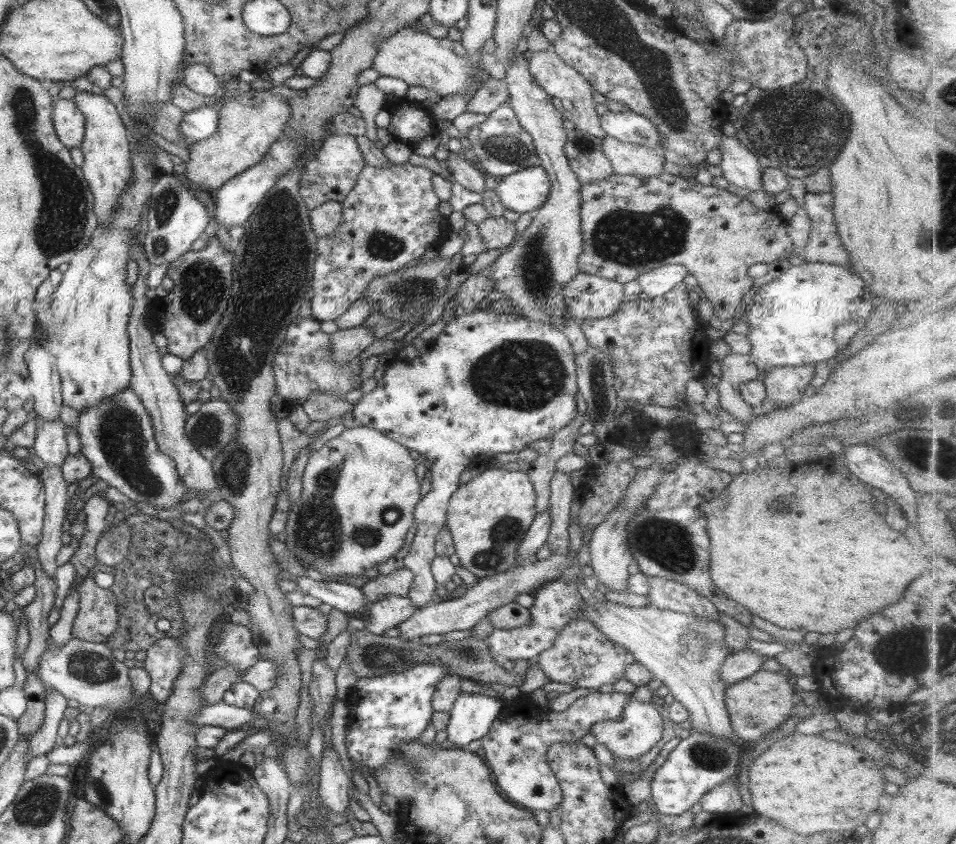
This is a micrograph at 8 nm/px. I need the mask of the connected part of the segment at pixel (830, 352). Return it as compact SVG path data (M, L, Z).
M806 262L801 266L792 266L779 278L760 287L746 308L751 329L745 339L752 345L748 354L750 360L759 371L766 373L774 367L816 365L836 358L866 324L876 302L869 286L858 278L858 274L836 264Z

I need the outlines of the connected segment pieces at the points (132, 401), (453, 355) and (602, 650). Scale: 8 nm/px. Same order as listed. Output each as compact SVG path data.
M132 387L102 398L96 406L85 406L79 414L79 452L90 461L92 476L116 488L132 501L146 502L160 509L182 504L179 500L188 490L180 483L176 463L160 452L152 417Z
M484 306L474 310L472 314L464 314L458 318L451 318L448 324L441 327L442 333L434 341L430 342L431 348L426 354L418 355L410 361L405 361L399 356L395 358L394 361L390 362L390 365L386 366L386 373L378 380L378 387L371 392L364 393L353 406L352 410L356 427L369 426L389 436L392 440L399 442L402 446L410 450L416 450L416 452L422 456L422 460L430 466L432 472L432 489L420 499L420 502L418 502L414 509L413 526L416 527L416 533L413 542L409 546L409 551L403 558L404 567L415 574L411 591L407 596L415 607L426 606L426 604L431 604L437 600L435 590L438 584L431 571L431 562L437 555L435 551L435 542L438 533L445 527L448 503L452 495L460 487L460 476L462 476L462 472L468 468L468 464L472 464L472 462L486 462L486 460L490 460L492 456L503 453L519 453L526 448L528 443L546 439L548 434L554 435L557 430L564 428L569 422L572 422L577 414L576 393L579 392L579 388L577 387L576 356L572 351L570 342L560 328L546 322L530 322L527 318L514 313L496 314L494 311L487 311Z
M578 618L561 630L561 634L556 637L555 644L548 650L544 649L544 652L539 654L536 661L550 682L569 684L572 687L576 687L576 689L599 689L602 685L614 685L617 680L621 680L624 677L624 673L626 673L625 668L634 663L635 658L626 648L622 648L622 645L620 646L620 644L610 640L593 622L588 619Z

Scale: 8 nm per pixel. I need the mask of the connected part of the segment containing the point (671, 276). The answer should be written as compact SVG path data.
M665 265L640 275L636 281L650 297L659 297L683 282L688 273L682 265Z

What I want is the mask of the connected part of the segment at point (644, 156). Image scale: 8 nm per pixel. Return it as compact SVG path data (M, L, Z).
M608 135L601 138L601 149L615 174L650 177L665 172L665 155L658 150L620 142Z

